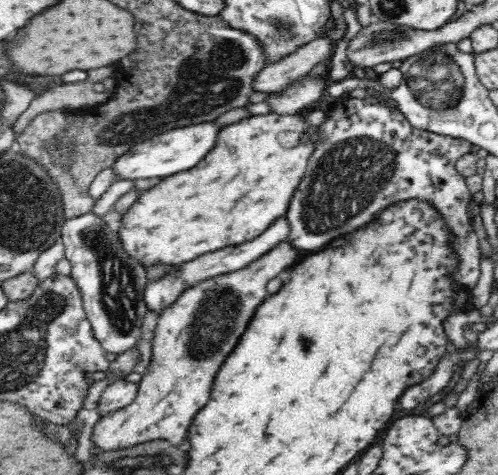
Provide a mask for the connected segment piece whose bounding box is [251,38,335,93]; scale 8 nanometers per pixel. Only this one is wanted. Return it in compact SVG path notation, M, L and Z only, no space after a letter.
M322 38L298 48L298 52L292 52L276 64L266 64L254 77L251 88L254 92L280 92L297 78L306 76L322 58L331 56L334 46Z

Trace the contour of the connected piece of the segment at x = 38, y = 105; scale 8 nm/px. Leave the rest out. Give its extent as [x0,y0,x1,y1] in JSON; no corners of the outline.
[14,67,112,134]

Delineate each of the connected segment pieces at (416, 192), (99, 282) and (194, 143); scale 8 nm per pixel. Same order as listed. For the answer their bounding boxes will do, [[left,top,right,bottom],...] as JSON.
[[285,68,481,287],[61,212,150,355],[111,122,220,180]]

